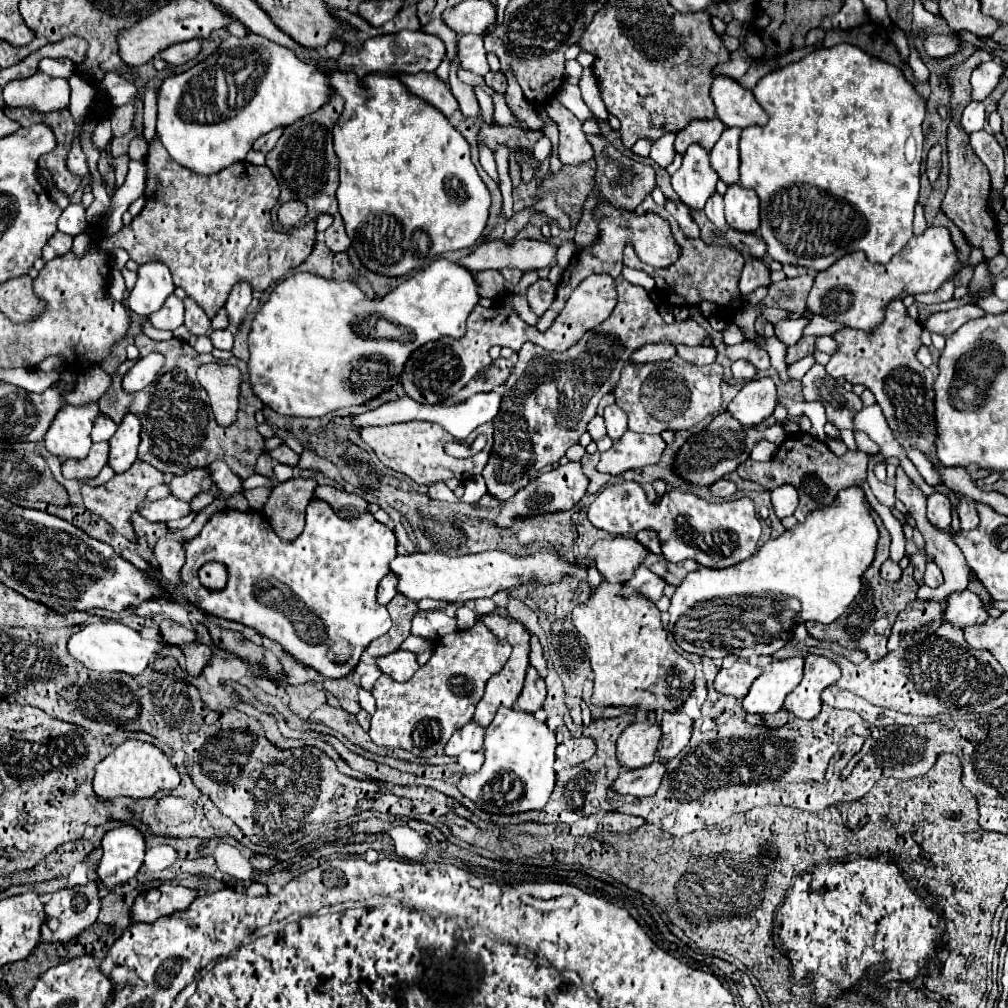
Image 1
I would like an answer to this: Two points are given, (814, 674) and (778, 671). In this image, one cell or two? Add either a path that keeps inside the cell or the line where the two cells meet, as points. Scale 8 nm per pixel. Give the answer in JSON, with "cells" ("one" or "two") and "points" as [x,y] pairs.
{"cells":"two","points":[[783,708],[785,698],[791,692],[793,692],[795,688],[797,688],[797,686],[801,683],[801,680],[803,679],[804,658]]}

